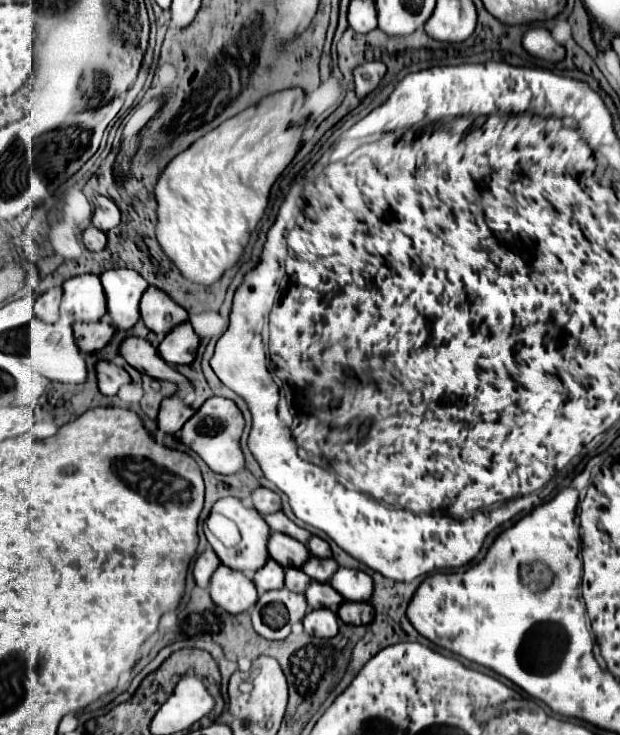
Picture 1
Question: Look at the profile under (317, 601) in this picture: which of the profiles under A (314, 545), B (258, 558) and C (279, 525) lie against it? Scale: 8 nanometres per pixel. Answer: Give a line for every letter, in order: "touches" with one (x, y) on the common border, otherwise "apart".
A: apart
B: apart
C: apart

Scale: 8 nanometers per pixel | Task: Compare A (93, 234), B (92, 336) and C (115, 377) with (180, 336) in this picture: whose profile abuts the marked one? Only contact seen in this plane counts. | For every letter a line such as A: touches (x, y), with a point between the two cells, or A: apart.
A: apart
B: apart
C: apart

